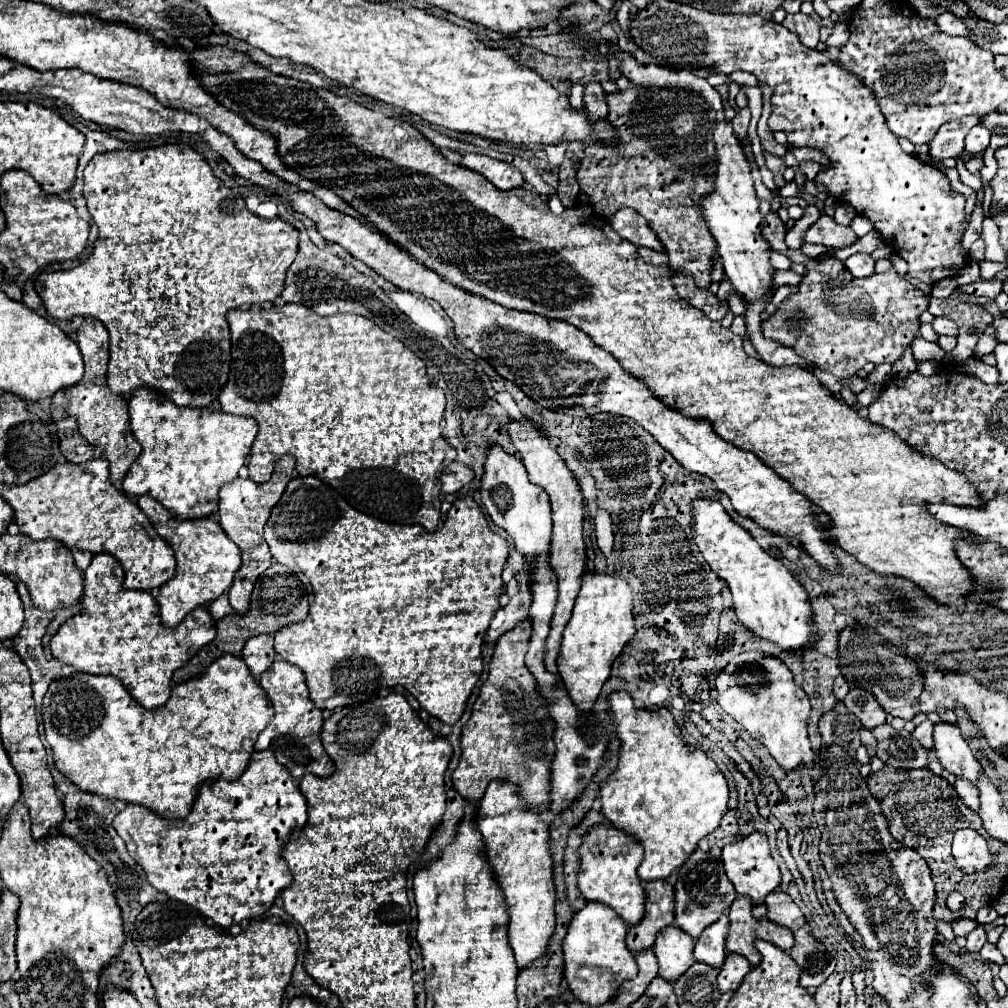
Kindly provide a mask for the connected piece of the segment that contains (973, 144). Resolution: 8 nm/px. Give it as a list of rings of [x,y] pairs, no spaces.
[[[975,125],[975,127],[967,133],[967,137],[965,137],[965,151],[971,153],[971,155],[983,153],[983,151],[987,149],[987,145],[989,145],[989,137],[991,137],[991,133],[989,133],[987,127]]]

